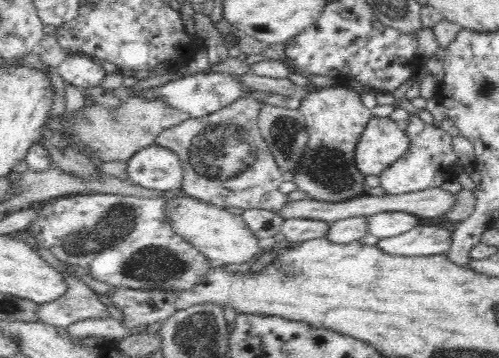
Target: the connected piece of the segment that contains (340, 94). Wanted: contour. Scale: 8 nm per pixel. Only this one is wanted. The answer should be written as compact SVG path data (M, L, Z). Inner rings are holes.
M330 86L312 90L301 98L299 110L306 120L308 141L303 156L286 178L296 183L300 191L306 191L312 200L340 203L367 194L365 175L354 164L354 151L373 115L362 104L360 95L352 87Z

